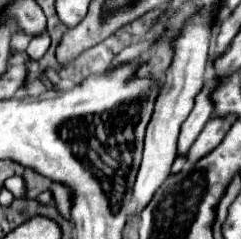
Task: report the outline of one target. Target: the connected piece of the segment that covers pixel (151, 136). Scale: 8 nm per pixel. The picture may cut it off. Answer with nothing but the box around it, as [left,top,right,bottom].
[134,17,212,213]

